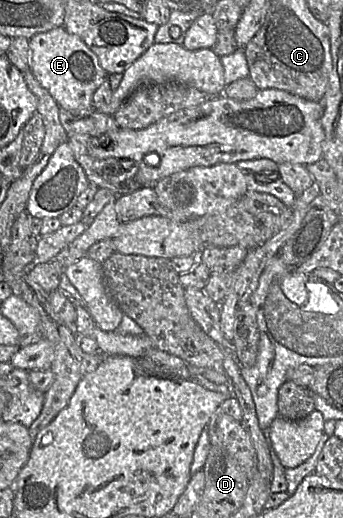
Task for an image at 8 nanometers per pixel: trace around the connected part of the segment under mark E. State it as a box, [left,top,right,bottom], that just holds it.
[29,26,108,114]

